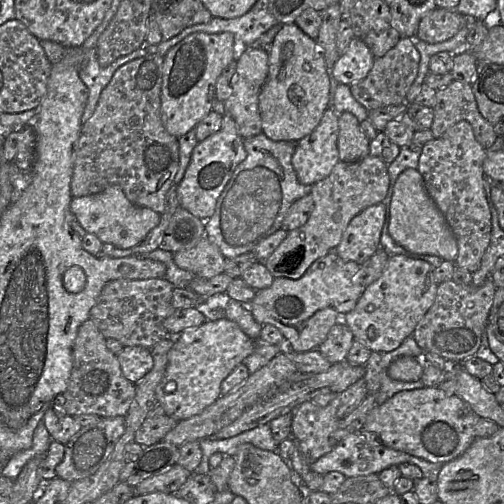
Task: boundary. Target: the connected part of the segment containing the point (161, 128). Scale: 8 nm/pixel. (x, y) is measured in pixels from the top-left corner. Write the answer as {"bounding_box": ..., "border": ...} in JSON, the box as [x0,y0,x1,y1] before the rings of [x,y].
{"bounding_box":[72,53,179,214],"border":[[[148,53],[120,66],[102,90],[93,115],[82,125],[75,145],[72,197],[97,194],[110,185],[119,186],[127,199],[136,206],[150,208],[161,214],[167,193],[179,168],[178,138],[169,134],[161,115],[161,86],[164,57]]]}

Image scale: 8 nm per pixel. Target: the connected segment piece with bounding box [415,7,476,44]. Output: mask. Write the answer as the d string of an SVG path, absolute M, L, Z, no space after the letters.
M436 7L422 17L415 36L430 44L444 42L469 25L471 20L476 19L468 18L455 9Z

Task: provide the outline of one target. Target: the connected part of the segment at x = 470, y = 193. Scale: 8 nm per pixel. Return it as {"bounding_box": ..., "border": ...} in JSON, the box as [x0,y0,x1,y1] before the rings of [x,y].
{"bounding_box":[417,121,492,273],"border":[[[460,121],[439,138],[422,146],[417,168],[427,193],[444,215],[456,238],[458,254],[455,266],[470,273],[480,268],[492,234],[491,212],[484,189],[483,163],[486,156],[487,150],[476,140],[470,123]]]}

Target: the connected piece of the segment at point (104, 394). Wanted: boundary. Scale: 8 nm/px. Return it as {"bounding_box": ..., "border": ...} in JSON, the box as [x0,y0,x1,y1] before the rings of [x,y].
{"bounding_box":[53,318,135,418],"border":[[[89,318],[77,333],[73,347],[73,366],[66,391],[56,397],[53,406],[70,416],[95,414],[101,418],[126,416],[135,396],[135,384],[127,380],[121,371],[118,357],[106,346],[106,338]]]}

